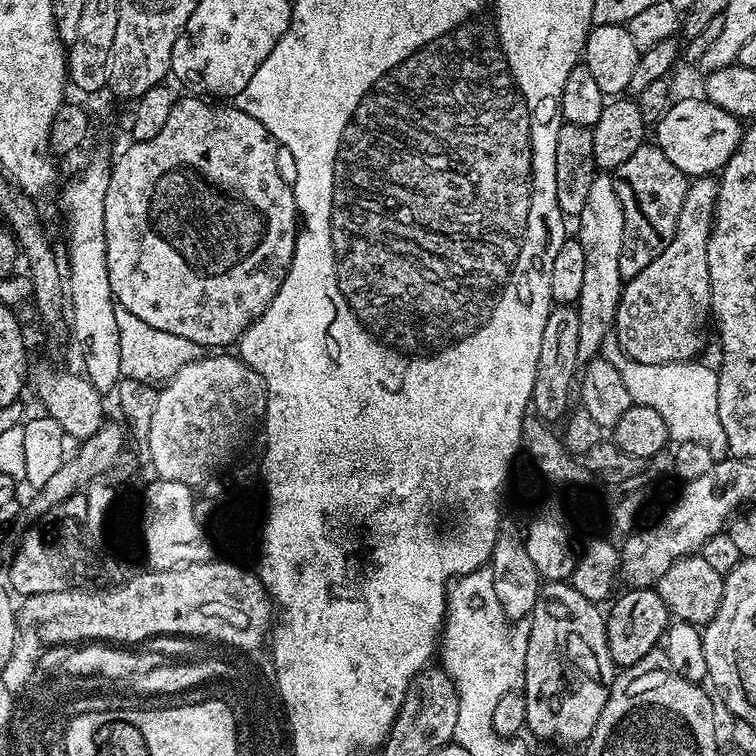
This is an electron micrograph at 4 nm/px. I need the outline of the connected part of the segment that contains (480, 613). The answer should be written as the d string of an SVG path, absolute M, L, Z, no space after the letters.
M489 567L476 568L472 572L468 572L461 577L457 577L453 584L449 587L449 607L445 617L445 641L448 640L446 646L448 650L449 675L456 682L458 690L464 701L477 701L481 695L480 690L498 690L498 698L496 704L493 703L492 709L492 725L500 736L509 738L515 737L525 727L527 720L525 718L525 702L523 697L516 696L508 700L514 694L519 695L525 686L525 660L526 650L529 646L528 629L529 625L514 624L511 625L506 614L507 609L498 604L496 606L486 606L478 604L478 594L482 592L499 591L498 578L491 574Z

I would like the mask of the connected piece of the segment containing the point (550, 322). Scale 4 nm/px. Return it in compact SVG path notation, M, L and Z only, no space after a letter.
M556 306L546 318L546 326L540 330L540 357L538 358L538 370L530 404L531 407L536 407L535 415L545 422L563 421L569 411L568 399L572 396L572 379L577 379L578 368L576 372L576 367L581 363L578 358L578 326L579 314L575 307Z

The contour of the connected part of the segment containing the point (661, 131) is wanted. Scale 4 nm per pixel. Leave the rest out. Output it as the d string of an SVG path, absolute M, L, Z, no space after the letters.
M695 98L675 101L654 130L656 147L664 151L666 158L670 158L670 162L674 162L674 166L678 166L685 177L695 178L712 176L723 169L724 163L732 157L740 144L742 124L722 106L711 104L706 98Z

